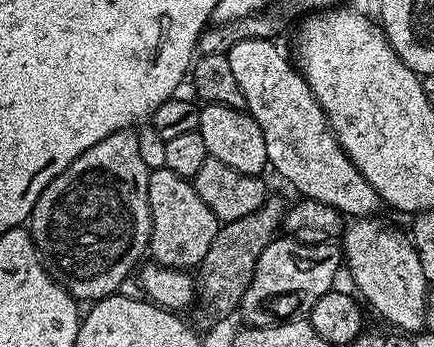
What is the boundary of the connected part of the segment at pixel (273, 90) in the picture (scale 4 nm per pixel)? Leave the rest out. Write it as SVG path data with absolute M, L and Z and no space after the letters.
M248 39L232 45L226 57L236 82L246 102L245 110L260 125L267 146L269 166L282 179L287 179L299 192L299 196L316 201L324 201L324 205L332 205L346 217L370 217L380 207L376 189L368 185L368 181L356 169L356 165L344 153L334 132L330 130L330 122L326 120L320 101L312 93L306 79L293 62L286 60L286 55L277 47L274 39Z

